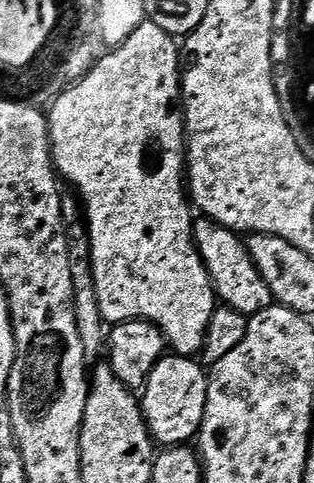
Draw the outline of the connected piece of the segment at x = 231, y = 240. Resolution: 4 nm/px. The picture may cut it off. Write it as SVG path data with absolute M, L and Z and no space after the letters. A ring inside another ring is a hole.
M202 218L195 223L195 245L211 273L213 287L217 294L219 292L222 302L242 315L253 316L252 314L256 313L259 315L273 307L272 290L254 269L248 269L252 264L252 258L245 243L242 244L240 240L241 237L232 229L224 228L211 219ZM246 270L247 278L244 281L243 276Z

